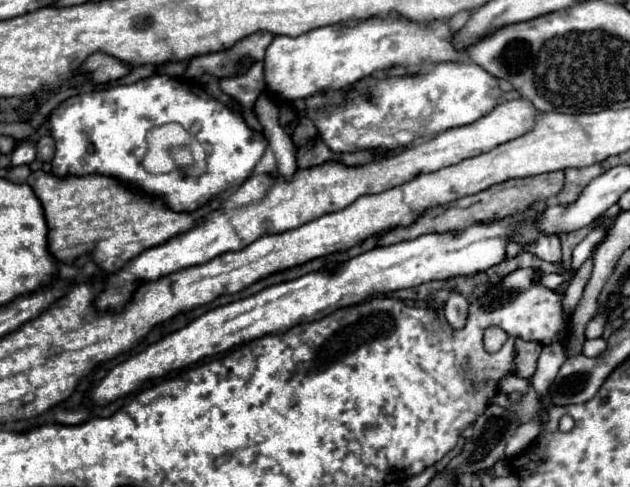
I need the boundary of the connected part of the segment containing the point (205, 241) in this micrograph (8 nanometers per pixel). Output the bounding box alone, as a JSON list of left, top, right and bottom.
[95,98,537,310]

